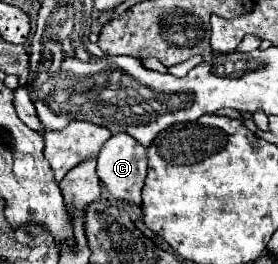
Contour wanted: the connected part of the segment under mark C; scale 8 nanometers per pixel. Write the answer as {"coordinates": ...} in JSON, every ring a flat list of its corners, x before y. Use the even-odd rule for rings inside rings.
{"coordinates":[[115,134,111,136,99,156,97,156,97,174,103,182,103,186,119,200,129,200,135,204,141,204,141,188,143,182,147,178,147,148,141,146,139,142,135,142,135,138,131,138,129,134]]}

